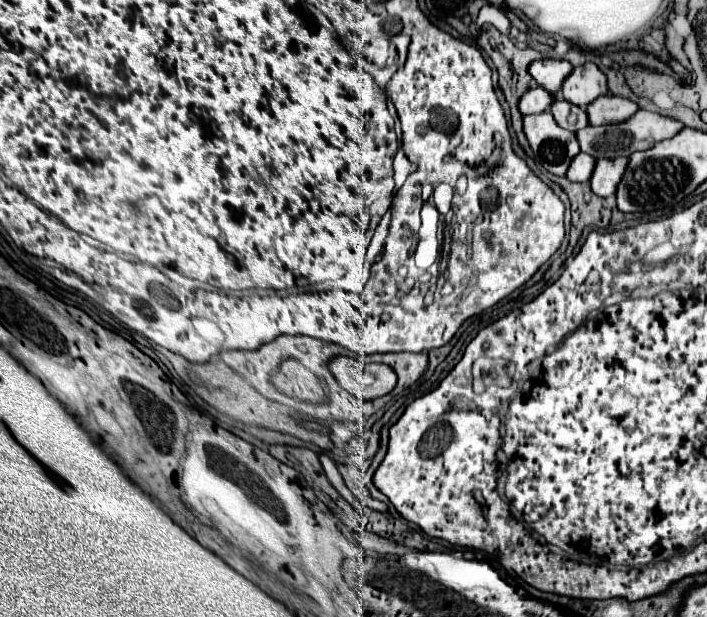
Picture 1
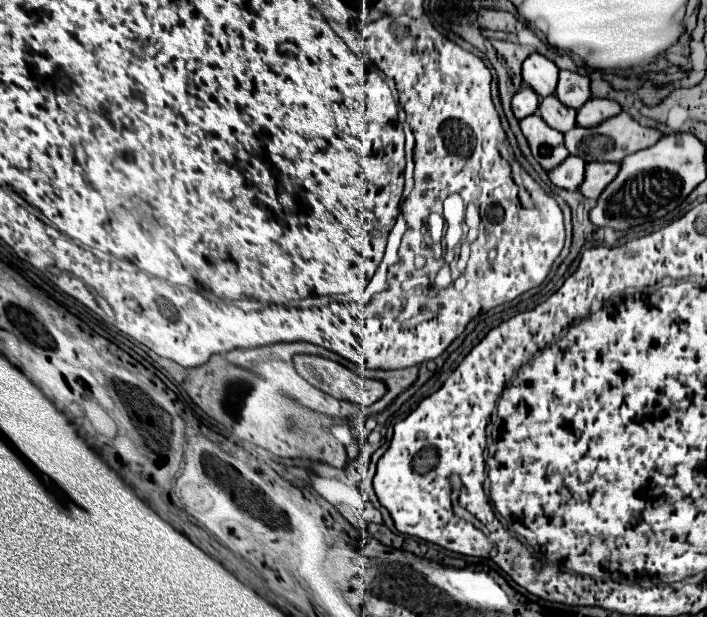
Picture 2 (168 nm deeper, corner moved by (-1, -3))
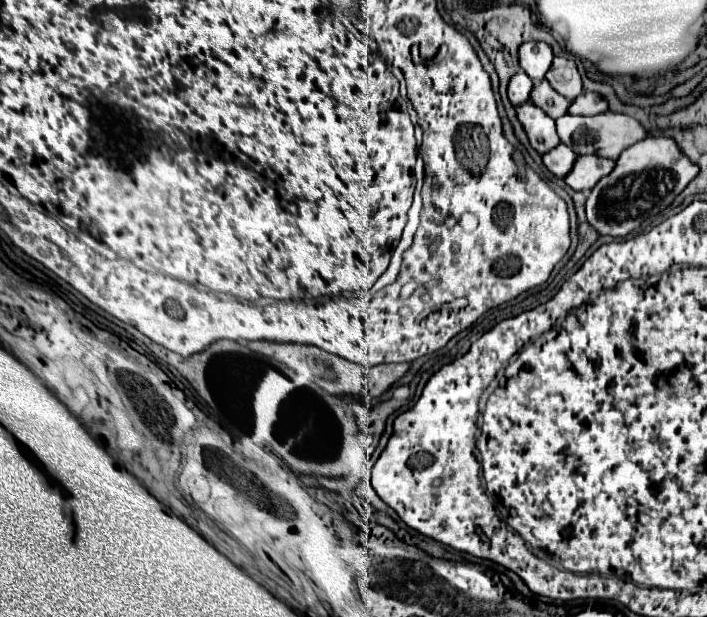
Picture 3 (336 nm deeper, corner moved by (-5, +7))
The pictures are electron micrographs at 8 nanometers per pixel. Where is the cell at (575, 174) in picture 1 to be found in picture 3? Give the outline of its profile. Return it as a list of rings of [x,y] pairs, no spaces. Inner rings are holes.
[[[559,144],[557,148],[553,148],[551,152],[547,152],[547,154],[543,156],[543,164],[545,164],[547,170],[549,170],[551,174],[555,174],[557,178],[565,178],[565,176],[571,172],[571,166],[573,166],[575,158],[577,158],[577,154],[575,154],[569,146]]]

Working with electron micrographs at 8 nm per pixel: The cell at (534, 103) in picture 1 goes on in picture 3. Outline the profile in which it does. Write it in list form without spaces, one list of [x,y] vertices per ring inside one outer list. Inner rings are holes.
[[[519,70],[519,72],[515,74],[515,78],[511,78],[509,90],[507,90],[511,104],[513,104],[513,106],[521,106],[523,102],[527,102],[527,100],[531,98],[531,86],[533,86],[531,78],[529,78],[523,70]]]

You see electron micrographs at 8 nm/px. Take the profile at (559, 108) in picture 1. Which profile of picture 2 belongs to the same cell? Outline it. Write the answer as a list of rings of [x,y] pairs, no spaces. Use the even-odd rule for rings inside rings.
[[[547,96],[539,102],[539,114],[551,128],[555,128],[559,132],[567,132],[567,130],[575,128],[577,112],[573,108],[563,106],[555,96]]]

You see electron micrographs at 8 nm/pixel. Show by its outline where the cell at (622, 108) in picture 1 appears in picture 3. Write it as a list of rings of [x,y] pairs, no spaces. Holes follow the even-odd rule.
[[[583,92],[581,96],[577,96],[573,102],[571,102],[571,108],[569,108],[569,114],[577,114],[577,116],[595,116],[595,114],[603,114],[607,112],[609,106],[607,106],[607,100],[597,94],[597,92]]]

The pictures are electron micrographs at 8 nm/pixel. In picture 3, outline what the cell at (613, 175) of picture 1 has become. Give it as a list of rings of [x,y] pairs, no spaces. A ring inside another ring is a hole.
[[[595,154],[579,156],[571,174],[565,176],[565,182],[573,190],[591,190],[613,168],[615,168],[615,162],[609,160],[609,158],[599,158]]]

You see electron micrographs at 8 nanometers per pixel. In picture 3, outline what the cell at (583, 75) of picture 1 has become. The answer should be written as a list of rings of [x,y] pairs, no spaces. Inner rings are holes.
[[[557,56],[547,72],[547,80],[549,84],[563,94],[567,100],[575,100],[581,92],[583,92],[583,82],[581,82],[581,74],[575,66],[573,60]]]

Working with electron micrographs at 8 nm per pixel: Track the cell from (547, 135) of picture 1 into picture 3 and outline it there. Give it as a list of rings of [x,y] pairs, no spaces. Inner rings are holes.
[[[525,102],[517,106],[517,118],[523,124],[531,146],[543,156],[555,146],[561,144],[559,134],[555,130],[555,120],[549,118],[543,110],[539,110],[535,104]]]

